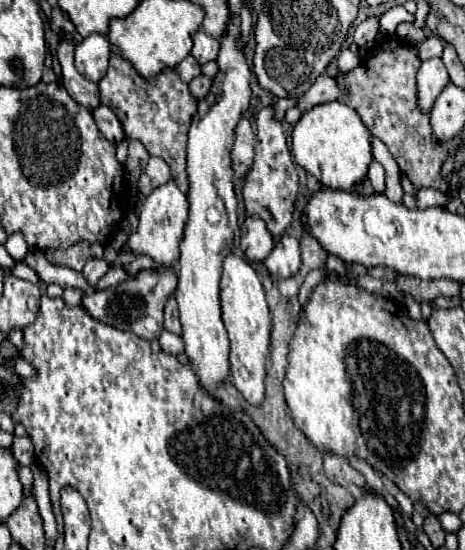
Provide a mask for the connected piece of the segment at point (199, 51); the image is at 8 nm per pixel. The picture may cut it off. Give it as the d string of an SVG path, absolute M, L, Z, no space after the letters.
M202 30L194 34L194 46L192 46L192 56L198 60L198 64L206 64L210 60L216 60L218 56L218 40L206 36Z

